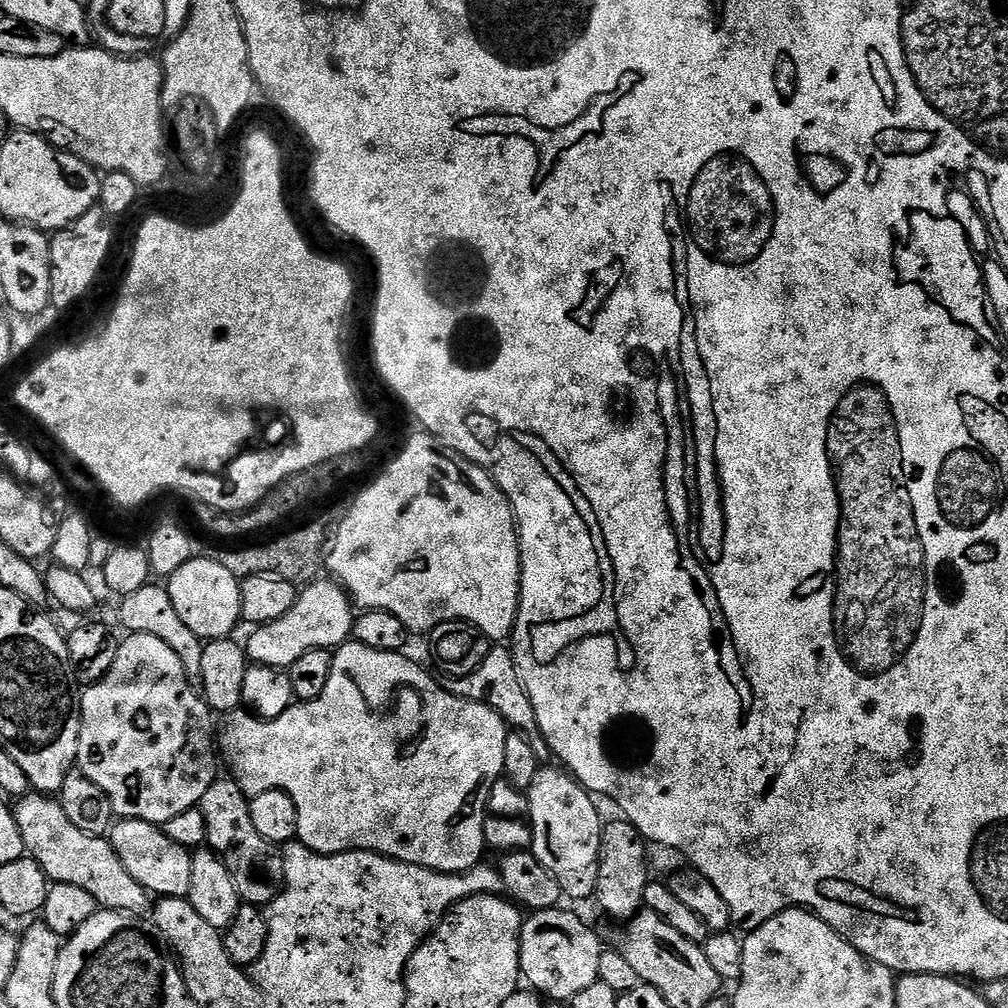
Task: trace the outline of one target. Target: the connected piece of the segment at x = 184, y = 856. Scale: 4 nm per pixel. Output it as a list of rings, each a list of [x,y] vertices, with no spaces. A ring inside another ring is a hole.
[[[117,819],[110,829],[110,843],[122,866],[130,870],[130,878],[134,878],[134,882],[141,884],[153,897],[187,897],[190,890],[192,852],[178,846],[176,842],[170,842],[161,825],[141,820]]]

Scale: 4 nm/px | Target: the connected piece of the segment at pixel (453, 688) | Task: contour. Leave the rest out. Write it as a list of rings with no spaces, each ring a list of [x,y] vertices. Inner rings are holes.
[[[492,646],[486,660],[473,673],[465,676],[454,676],[447,681],[450,694],[467,700],[477,700],[489,704],[497,714],[508,723],[509,729],[520,732],[530,742],[534,754],[538,754],[541,762],[547,761],[550,749],[540,732],[534,714],[534,706],[530,702],[530,694],[526,694],[526,686],[522,686],[522,678],[518,674],[518,666],[512,657],[511,647]]]

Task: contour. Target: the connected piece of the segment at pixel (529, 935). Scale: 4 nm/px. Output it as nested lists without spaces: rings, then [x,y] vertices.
[[[564,906],[532,912],[529,917],[520,926],[520,974],[523,983],[549,1001],[571,1002],[574,994],[586,990],[586,986],[600,978],[600,940],[582,917],[567,912]]]

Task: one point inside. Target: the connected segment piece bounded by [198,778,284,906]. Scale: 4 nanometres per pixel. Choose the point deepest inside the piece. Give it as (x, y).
(257, 866)

